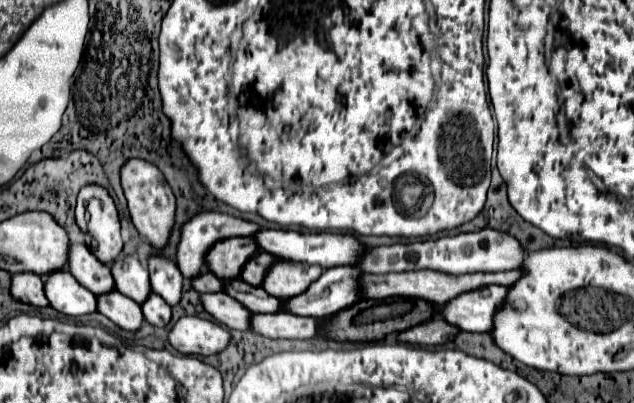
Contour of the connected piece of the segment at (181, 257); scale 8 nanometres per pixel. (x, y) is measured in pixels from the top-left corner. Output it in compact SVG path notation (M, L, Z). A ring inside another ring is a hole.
M203 212L203 214L197 214L181 230L181 244L179 244L179 250L177 250L177 266L179 266L181 274L187 280L197 278L201 272L207 270L205 256L207 256L207 252L211 250L211 246L215 242L225 240L225 238L233 238L233 236L255 236L259 230L261 230L259 224L243 220L243 218L229 216L229 214L221 214L221 212Z

